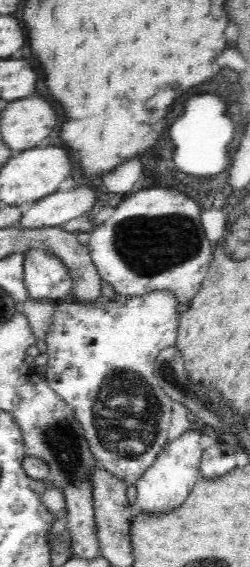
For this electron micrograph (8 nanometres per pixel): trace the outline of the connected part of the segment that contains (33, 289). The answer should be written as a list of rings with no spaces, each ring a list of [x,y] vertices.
[[[28,249],[23,255],[28,297],[43,301],[69,298],[71,271],[61,259],[46,249]]]

